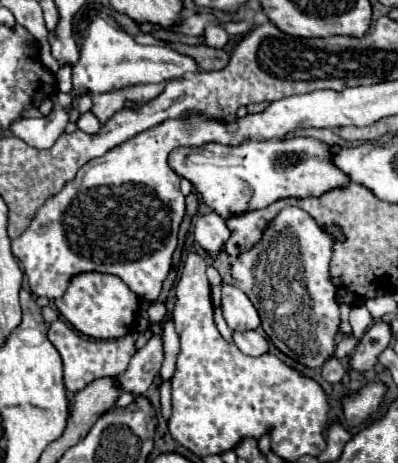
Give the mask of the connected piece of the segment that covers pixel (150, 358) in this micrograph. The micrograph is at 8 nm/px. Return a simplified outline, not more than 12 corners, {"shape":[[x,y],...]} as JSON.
{"shape":[[149,323],[151,339],[137,349],[125,373],[123,391],[143,395],[163,365],[163,329]]}

